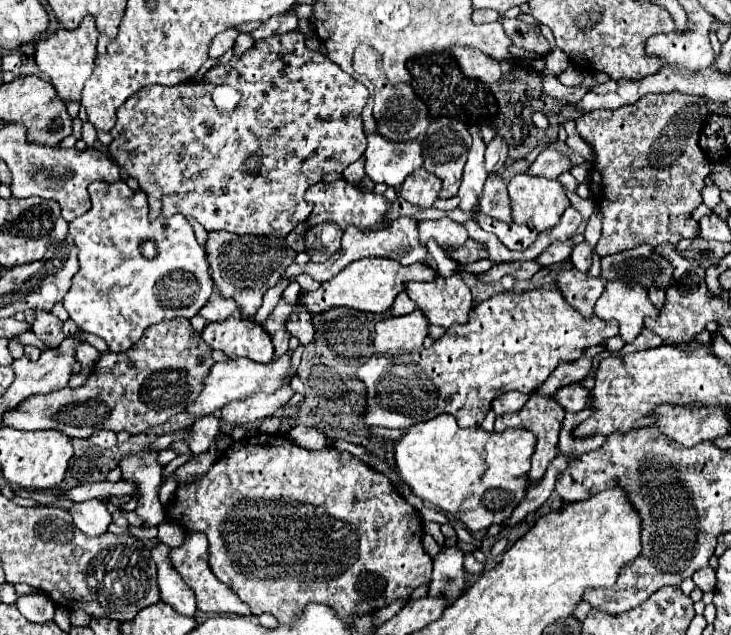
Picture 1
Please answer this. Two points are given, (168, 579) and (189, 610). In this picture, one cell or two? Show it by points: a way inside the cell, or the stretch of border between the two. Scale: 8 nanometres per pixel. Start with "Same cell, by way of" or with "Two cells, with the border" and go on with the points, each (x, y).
Same cell, by way of (188, 604)

